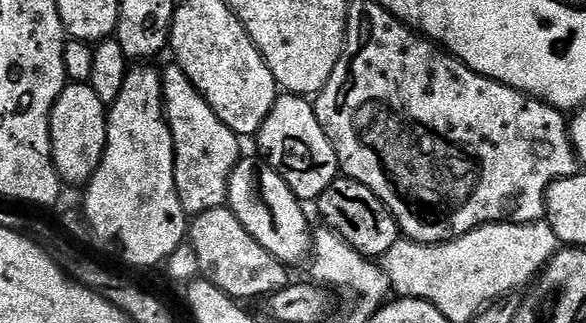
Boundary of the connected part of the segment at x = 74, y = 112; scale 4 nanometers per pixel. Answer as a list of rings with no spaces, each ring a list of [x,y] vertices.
[[[65,85],[52,109],[52,160],[65,183],[87,184],[92,181],[104,155],[107,131],[106,103],[98,100],[91,85]]]

